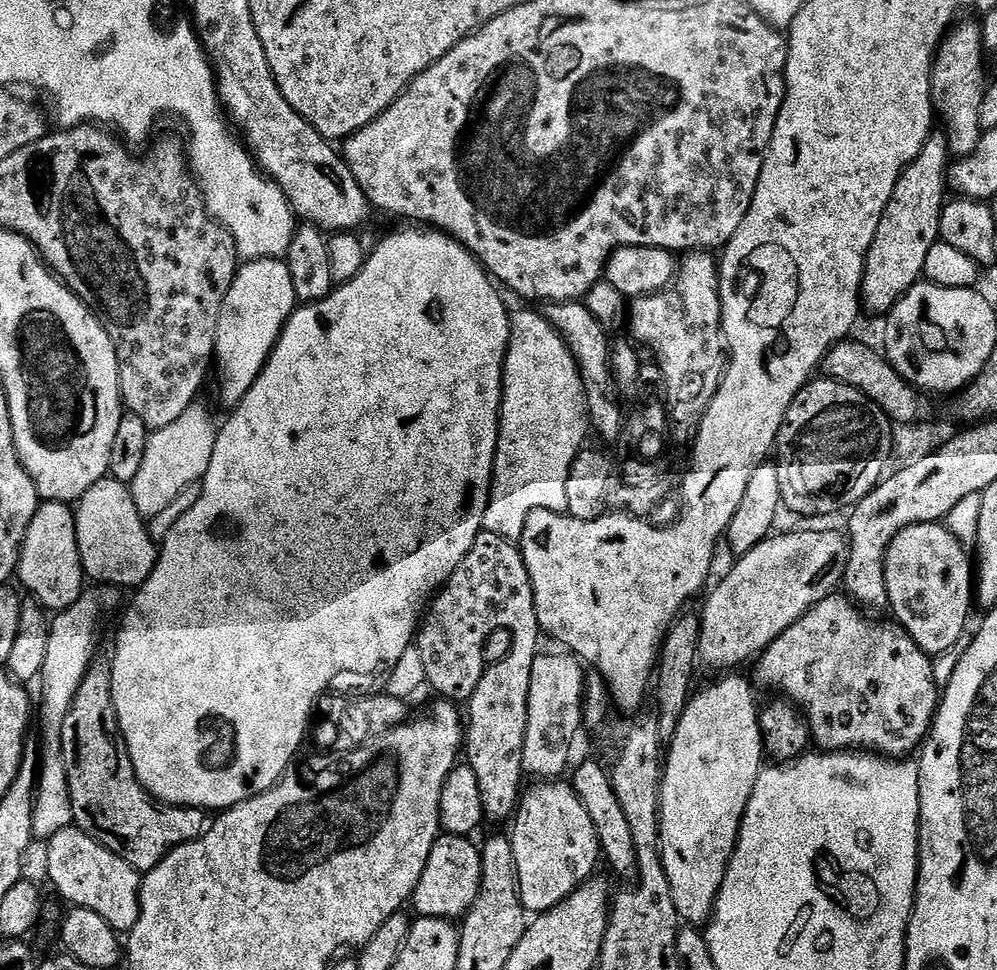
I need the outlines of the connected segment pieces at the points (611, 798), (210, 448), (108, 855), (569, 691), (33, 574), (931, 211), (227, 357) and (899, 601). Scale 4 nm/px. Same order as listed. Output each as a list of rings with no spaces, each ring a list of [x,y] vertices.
[[[584,760],[575,765],[570,776],[572,789],[586,806],[586,814],[590,814],[590,822],[594,822],[594,830],[598,834],[598,842],[603,859],[624,880],[635,881],[638,876],[636,866],[636,847],[634,834],[630,830],[630,822],[626,822],[626,814],[622,810],[622,802],[618,802],[618,794],[612,785],[612,777],[607,767],[603,768],[596,760]]]
[[[197,402],[182,410],[178,422],[170,422],[170,426],[157,428],[149,435],[146,454],[142,454],[142,466],[130,485],[134,506],[138,506],[140,516],[163,517],[191,484],[199,485],[203,481],[206,470],[210,470],[210,458],[214,458],[217,431],[218,424],[212,421],[207,406]]]
[[[79,830],[59,832],[47,841],[46,848],[48,876],[65,905],[94,910],[94,914],[110,922],[115,932],[127,934],[132,931],[140,917],[141,873],[131,868],[121,856]]]
[[[552,652],[549,656],[544,654],[537,655],[536,661],[534,662],[534,670],[530,673],[530,702],[528,703],[528,721],[526,722],[526,746],[524,747],[524,770],[529,777],[537,776],[537,781],[540,782],[552,782],[560,776],[564,771],[569,771],[570,765],[573,763],[572,760],[572,747],[576,744],[576,735],[582,732],[582,725],[584,722],[584,681],[586,679],[585,669],[582,667],[581,661],[577,660],[575,656],[571,654],[563,654],[559,656],[558,653]]]
[[[57,500],[41,503],[40,509],[34,514],[30,526],[26,530],[26,538],[20,547],[20,566],[18,580],[24,583],[23,591],[35,600],[41,608],[53,613],[63,612],[74,602],[78,602],[80,593],[85,591],[86,577],[84,567],[80,561],[78,538],[76,537],[76,513],[69,505],[59,504]]]
[[[933,134],[924,143],[924,148],[918,154],[916,161],[900,175],[898,186],[892,195],[892,201],[882,214],[882,222],[878,222],[878,234],[874,234],[874,242],[868,251],[864,263],[864,285],[860,288],[862,304],[872,312],[887,314],[892,307],[911,290],[923,277],[926,266],[926,254],[940,240],[940,215],[946,203],[946,195],[950,188],[950,153],[947,139],[943,135]]]
[[[283,259],[249,260],[237,267],[236,277],[222,302],[214,357],[215,367],[220,367],[220,400],[228,410],[235,410],[242,398],[246,398],[250,386],[254,386],[260,372],[268,365],[272,351],[297,307],[294,282]]]
[[[943,523],[919,524],[902,530],[896,536],[894,555],[887,561],[884,577],[889,585],[894,586],[894,608],[899,627],[912,635],[912,641],[928,653],[929,657],[937,658],[948,652],[964,636],[964,627],[968,624],[968,615],[974,608],[974,564],[970,552],[965,545]]]

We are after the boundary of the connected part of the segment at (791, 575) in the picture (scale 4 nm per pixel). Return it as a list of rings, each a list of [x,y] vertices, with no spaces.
[[[788,532],[785,536],[779,534],[773,535],[771,538],[764,540],[758,546],[754,546],[754,550],[750,550],[748,555],[737,559],[736,565],[728,572],[728,577],[713,590],[712,593],[707,593],[708,601],[704,604],[704,612],[700,619],[700,660],[708,668],[728,668],[724,670],[736,670],[739,664],[744,664],[747,660],[755,661],[768,647],[770,647],[779,636],[784,633],[790,626],[794,626],[794,622],[798,622],[803,616],[808,613],[812,605],[822,602],[825,598],[833,595],[843,585],[844,571],[848,565],[848,553],[850,544],[843,535],[839,536],[836,532]]]

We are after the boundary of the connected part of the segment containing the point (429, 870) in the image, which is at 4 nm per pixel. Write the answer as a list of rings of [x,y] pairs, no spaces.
[[[441,835],[436,845],[430,850],[426,870],[414,890],[410,908],[416,911],[417,917],[429,916],[453,922],[468,915],[480,893],[482,886],[482,858],[480,848],[472,845],[467,836]]]

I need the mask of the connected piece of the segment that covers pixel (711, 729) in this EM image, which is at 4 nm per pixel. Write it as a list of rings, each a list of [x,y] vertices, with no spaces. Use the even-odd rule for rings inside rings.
[[[740,674],[725,675],[728,676],[725,680],[710,685],[705,692],[697,691],[688,701],[688,709],[682,714],[662,768],[660,857],[670,882],[670,894],[674,898],[677,917],[688,926],[704,926],[712,919],[720,888],[728,873],[728,864],[736,853],[744,812],[748,809],[752,791],[766,764],[764,732],[760,729],[762,708],[759,703],[756,705],[753,681],[743,680],[736,675]]]

